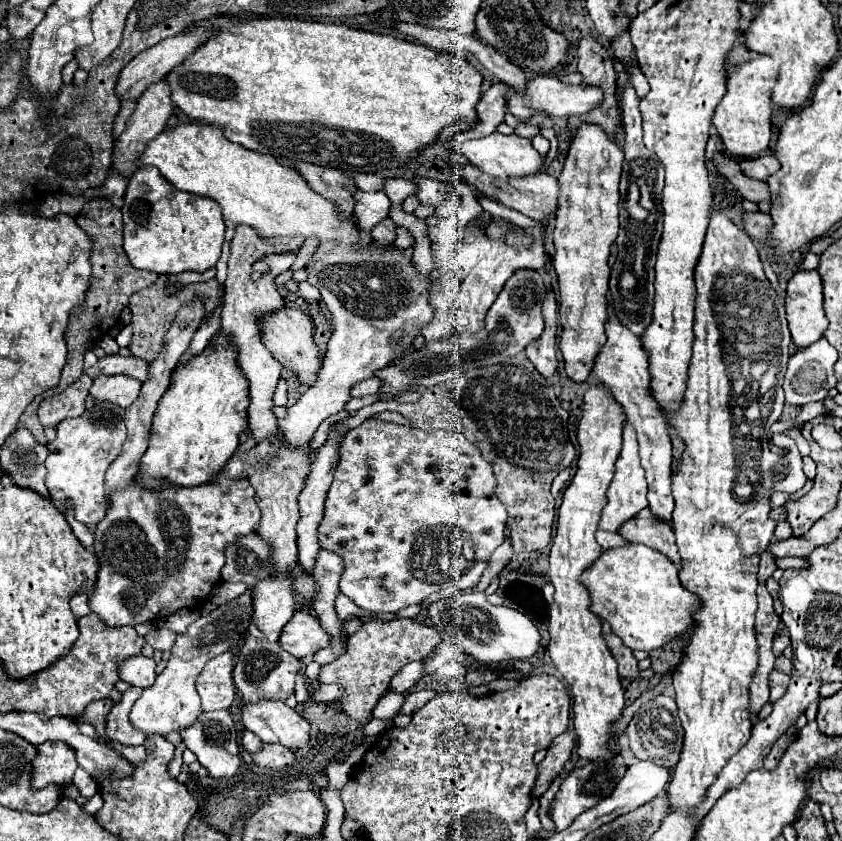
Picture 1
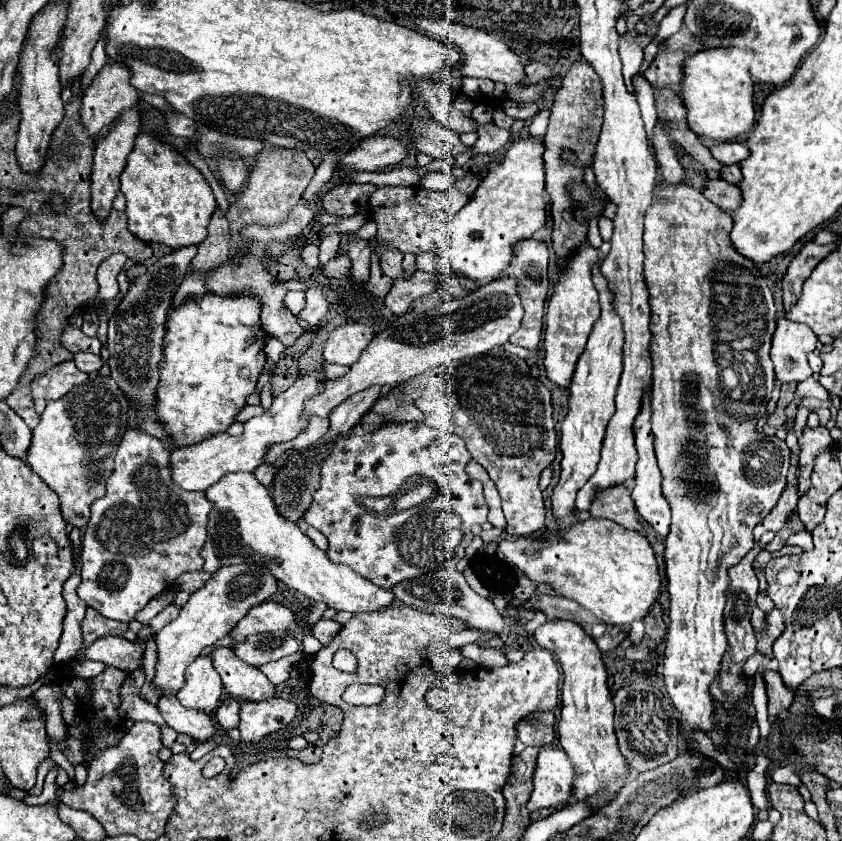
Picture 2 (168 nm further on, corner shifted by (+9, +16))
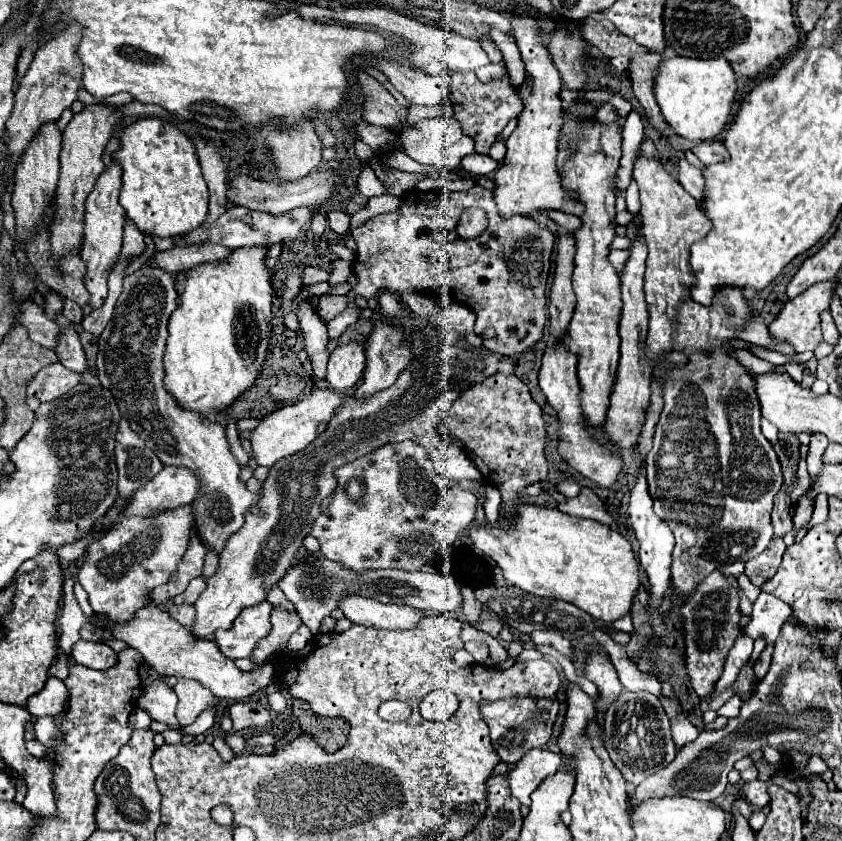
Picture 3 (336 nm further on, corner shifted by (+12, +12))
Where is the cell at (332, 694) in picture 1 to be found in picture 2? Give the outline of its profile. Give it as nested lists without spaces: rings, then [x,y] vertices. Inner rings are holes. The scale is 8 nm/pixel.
[[[270,698],[270,700],[262,700],[262,702],[240,702],[240,736],[242,740],[248,742],[256,742],[280,728],[284,728],[286,724],[292,722],[296,706],[292,700],[288,698]]]

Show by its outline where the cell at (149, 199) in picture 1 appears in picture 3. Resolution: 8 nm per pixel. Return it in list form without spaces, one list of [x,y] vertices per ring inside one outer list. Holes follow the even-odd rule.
[[[143,118],[123,130],[121,142],[123,146],[115,152],[123,168],[119,204],[139,232],[145,236],[179,238],[199,228],[207,216],[209,192],[191,140],[167,120]]]

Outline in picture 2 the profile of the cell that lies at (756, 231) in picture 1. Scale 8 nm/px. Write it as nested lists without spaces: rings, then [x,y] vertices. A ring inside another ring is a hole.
[[[720,178],[706,180],[702,194],[726,212],[736,210],[736,204],[740,204],[740,192],[736,192],[736,188],[732,188],[732,184],[728,184],[726,180],[720,180]]]

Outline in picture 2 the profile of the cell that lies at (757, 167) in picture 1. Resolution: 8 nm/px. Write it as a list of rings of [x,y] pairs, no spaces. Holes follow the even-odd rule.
[[[710,142],[708,150],[722,164],[738,164],[748,156],[748,146],[744,142]]]

